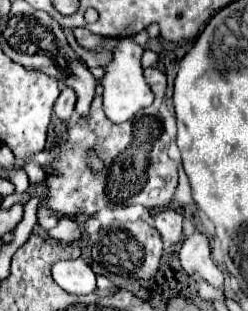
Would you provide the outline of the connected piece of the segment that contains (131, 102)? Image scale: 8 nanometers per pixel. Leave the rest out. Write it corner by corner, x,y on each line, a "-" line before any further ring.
126,37
118,43
118,47
114,51
114,59
106,65
106,75
102,79
104,111
106,111
106,117
114,123
124,123
124,121
132,119
138,111
152,105
152,101
154,101
154,93
144,79
144,69
140,63
142,53
144,53
144,49

